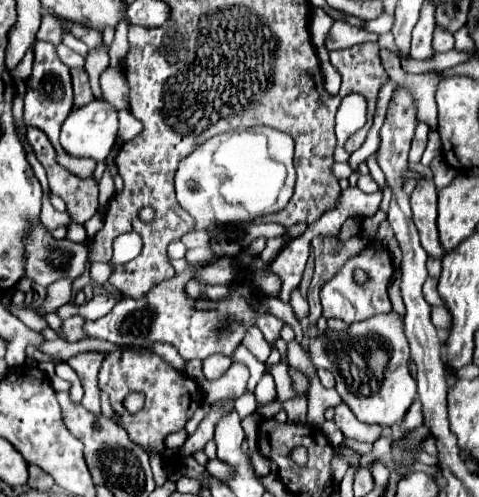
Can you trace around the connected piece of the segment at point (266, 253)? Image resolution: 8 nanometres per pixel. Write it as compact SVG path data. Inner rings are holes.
M280 236L274 239L268 239L266 242L266 247L259 255L260 259L265 263L270 263L274 256L276 256L281 249L286 245L285 239Z

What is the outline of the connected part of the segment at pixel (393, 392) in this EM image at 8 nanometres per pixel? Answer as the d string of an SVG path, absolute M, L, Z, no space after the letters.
M395 311L351 323L345 331L327 329L309 339L309 359L313 367L333 373L343 403L351 407L357 419L391 427L401 421L409 405L417 399L415 379L409 371L409 343L403 333L403 317Z

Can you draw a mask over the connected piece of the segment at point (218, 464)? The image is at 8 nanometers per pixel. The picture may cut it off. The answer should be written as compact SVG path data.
M209 461L209 463L207 463L207 471L209 471L213 477L221 479L221 481L229 481L229 479L235 475L233 467L231 467L229 463L225 463L225 461Z

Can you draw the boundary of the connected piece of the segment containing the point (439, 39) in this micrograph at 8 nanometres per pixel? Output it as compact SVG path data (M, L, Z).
M435 27L435 35L433 35L433 47L437 53L445 53L453 49L453 35L451 31L447 31L445 27Z

